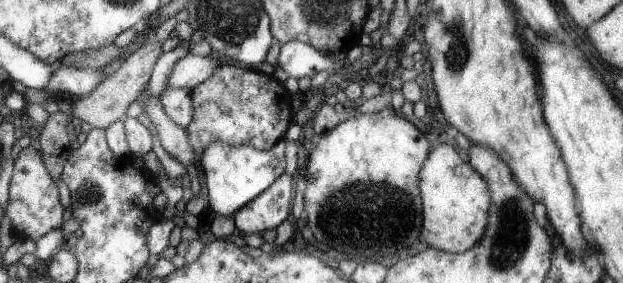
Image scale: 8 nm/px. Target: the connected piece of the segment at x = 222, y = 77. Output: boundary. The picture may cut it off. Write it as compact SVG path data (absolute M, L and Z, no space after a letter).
M221 65L207 80L192 90L193 120L184 129L197 156L196 167L200 171L202 185L205 184L205 177L200 166L201 154L213 142L223 142L229 146L247 144L257 149L269 150L279 143L291 126L291 94L273 78L273 74Z

